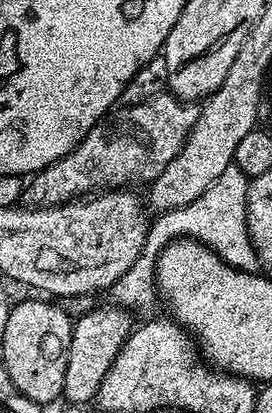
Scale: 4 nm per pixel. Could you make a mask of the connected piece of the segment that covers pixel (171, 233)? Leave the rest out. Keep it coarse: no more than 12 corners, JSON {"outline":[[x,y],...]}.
{"outline":[[230,166],[190,205],[151,220],[143,258],[195,239],[256,271],[248,184]]}

